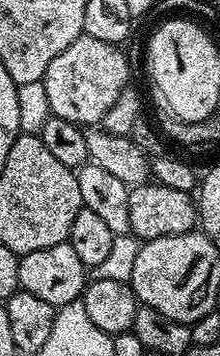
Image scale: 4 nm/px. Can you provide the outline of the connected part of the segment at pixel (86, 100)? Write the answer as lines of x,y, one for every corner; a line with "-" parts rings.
82,34
51,65
47,65
43,84
52,114
59,119
76,123
82,129
100,124
104,115
117,101
125,88
130,86
129,59
116,43
98,41

